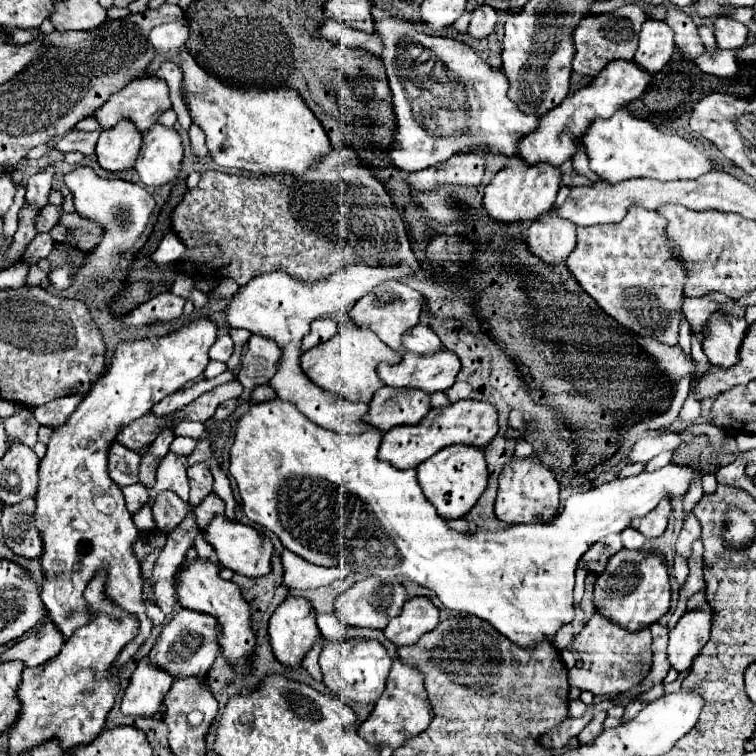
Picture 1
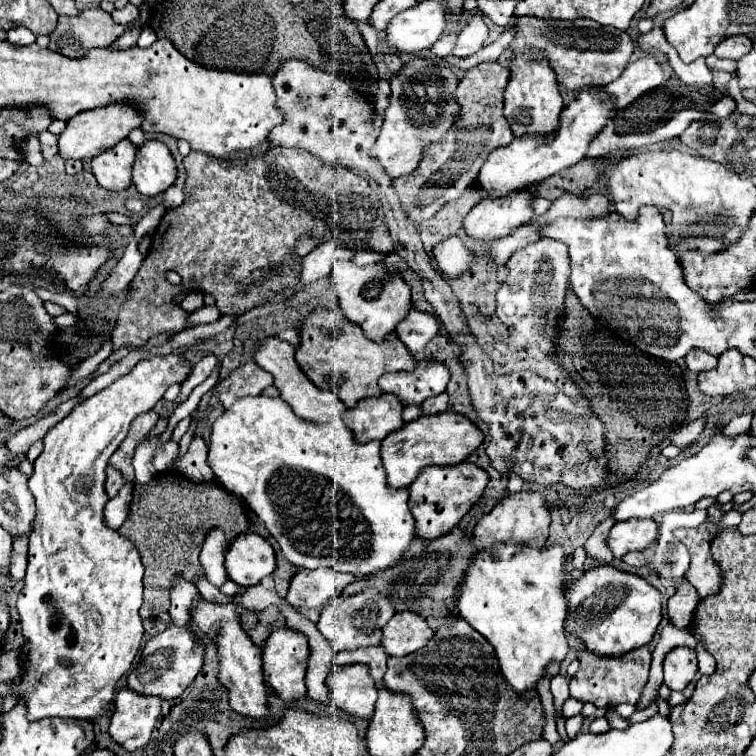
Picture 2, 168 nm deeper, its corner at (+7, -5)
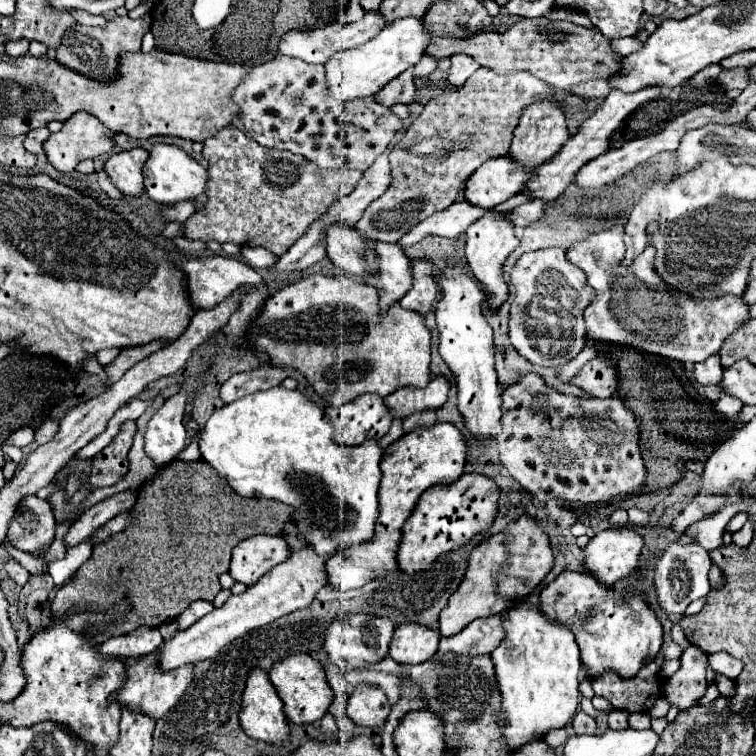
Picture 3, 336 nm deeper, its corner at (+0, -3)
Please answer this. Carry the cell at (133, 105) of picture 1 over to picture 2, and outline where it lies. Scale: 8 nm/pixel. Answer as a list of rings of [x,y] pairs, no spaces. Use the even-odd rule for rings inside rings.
[[[115,103],[115,105],[91,109],[87,113],[79,113],[75,117],[71,117],[71,121],[67,121],[65,131],[57,139],[59,155],[65,161],[67,159],[93,159],[99,153],[117,145],[121,139],[125,139],[131,129],[141,125],[141,121],[143,121],[143,117],[139,117],[139,111],[131,105],[125,105],[125,103],[123,105]]]

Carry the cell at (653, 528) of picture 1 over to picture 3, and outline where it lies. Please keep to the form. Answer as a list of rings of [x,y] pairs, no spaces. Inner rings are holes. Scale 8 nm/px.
[[[630,525],[600,531],[584,547],[584,561],[592,575],[606,585],[628,577],[638,567],[644,539]]]

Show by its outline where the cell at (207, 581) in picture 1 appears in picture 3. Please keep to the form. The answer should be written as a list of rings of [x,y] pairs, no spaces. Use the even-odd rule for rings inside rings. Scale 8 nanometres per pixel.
[[[252,669],[246,677],[246,687],[242,693],[240,723],[246,733],[254,739],[268,743],[284,743],[288,739],[288,719],[284,715],[284,703],[276,695],[268,673],[262,669]]]

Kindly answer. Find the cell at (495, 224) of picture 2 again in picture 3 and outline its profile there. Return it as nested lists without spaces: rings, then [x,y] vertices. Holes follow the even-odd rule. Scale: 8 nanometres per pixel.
[[[488,211],[466,229],[466,239],[468,239],[466,241],[466,259],[470,263],[474,277],[480,281],[480,287],[486,293],[490,307],[500,307],[508,297],[508,289],[502,279],[502,265],[504,265],[506,257],[510,255],[510,251],[514,251],[518,247],[516,225],[508,219],[508,215],[498,213],[498,211]]]

